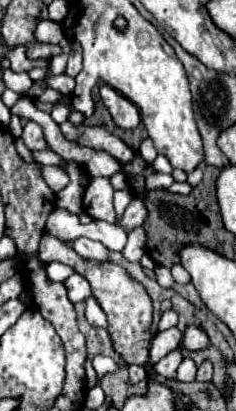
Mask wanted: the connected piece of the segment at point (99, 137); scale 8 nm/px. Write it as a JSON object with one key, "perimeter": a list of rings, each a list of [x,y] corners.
{"perimeter":[[[67,119],[65,123],[61,123],[61,131],[65,133],[65,137],[69,137],[69,141],[77,141],[77,145],[85,145],[89,149],[101,149],[121,163],[129,163],[135,157],[135,153],[119,137],[111,135],[103,125],[97,127],[87,127],[83,123],[73,125]]]}

